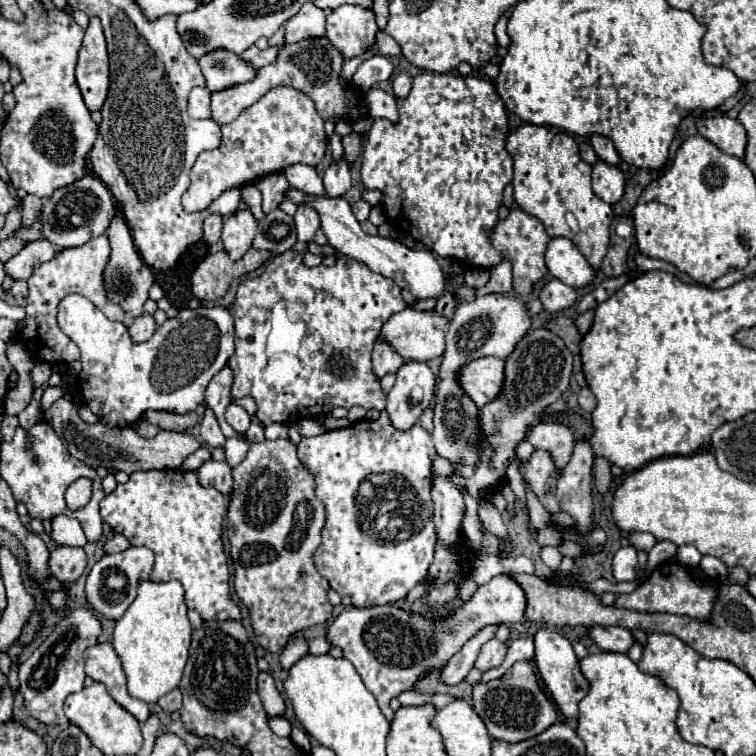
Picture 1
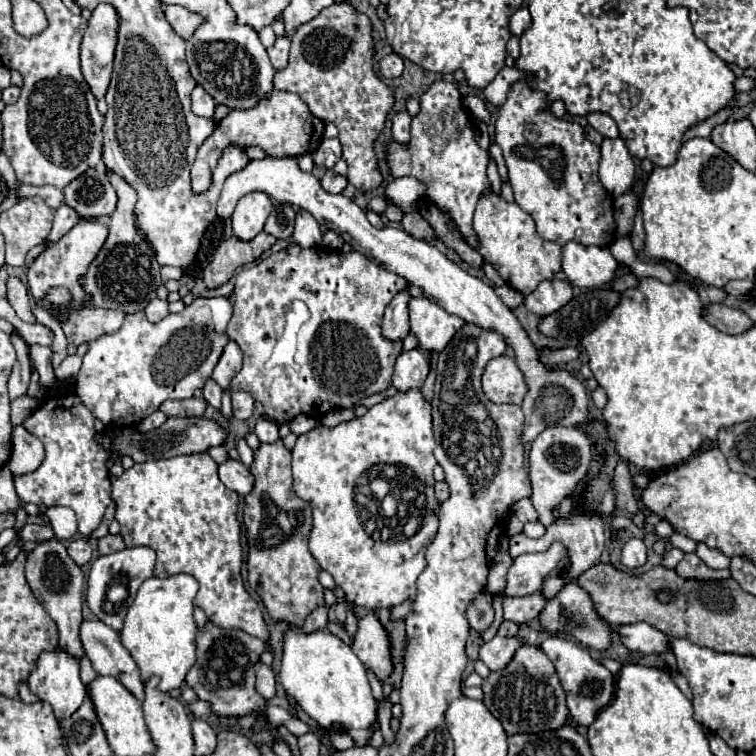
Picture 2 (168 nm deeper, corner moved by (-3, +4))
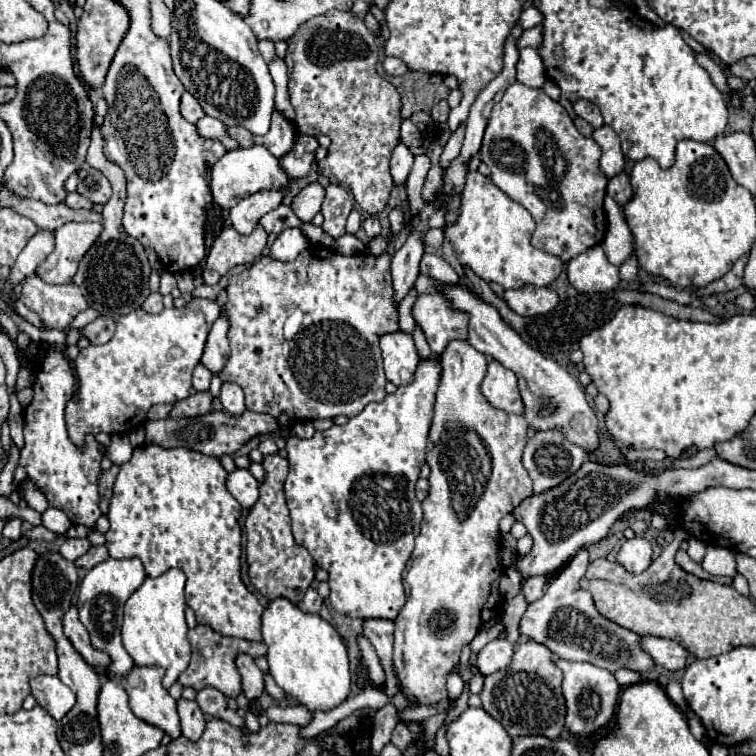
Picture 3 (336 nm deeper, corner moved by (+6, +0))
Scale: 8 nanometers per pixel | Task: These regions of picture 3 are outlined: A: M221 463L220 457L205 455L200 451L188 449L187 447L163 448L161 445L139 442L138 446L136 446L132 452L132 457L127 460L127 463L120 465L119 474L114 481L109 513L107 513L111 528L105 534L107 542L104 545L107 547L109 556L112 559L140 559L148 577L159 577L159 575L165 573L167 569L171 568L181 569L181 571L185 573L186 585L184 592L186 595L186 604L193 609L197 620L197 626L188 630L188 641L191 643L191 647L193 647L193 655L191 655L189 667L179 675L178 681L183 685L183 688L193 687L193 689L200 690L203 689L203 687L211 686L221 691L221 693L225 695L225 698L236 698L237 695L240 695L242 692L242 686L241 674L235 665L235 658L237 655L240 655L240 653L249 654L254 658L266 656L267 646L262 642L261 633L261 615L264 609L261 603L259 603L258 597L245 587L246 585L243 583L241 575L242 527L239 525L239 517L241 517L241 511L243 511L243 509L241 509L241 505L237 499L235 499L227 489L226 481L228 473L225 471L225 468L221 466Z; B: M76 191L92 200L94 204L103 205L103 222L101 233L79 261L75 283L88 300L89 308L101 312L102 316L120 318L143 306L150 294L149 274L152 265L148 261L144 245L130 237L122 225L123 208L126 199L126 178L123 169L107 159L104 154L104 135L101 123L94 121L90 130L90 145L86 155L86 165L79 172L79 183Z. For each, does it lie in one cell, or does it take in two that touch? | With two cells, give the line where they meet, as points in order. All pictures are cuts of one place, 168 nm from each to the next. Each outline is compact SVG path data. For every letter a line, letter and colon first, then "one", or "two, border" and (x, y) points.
A: two, border (197, 624), (208, 624), (214, 630), (225, 635), (261, 641)
B: two, border (86, 165), (95, 167), (110, 183), (111, 193), (104, 206)

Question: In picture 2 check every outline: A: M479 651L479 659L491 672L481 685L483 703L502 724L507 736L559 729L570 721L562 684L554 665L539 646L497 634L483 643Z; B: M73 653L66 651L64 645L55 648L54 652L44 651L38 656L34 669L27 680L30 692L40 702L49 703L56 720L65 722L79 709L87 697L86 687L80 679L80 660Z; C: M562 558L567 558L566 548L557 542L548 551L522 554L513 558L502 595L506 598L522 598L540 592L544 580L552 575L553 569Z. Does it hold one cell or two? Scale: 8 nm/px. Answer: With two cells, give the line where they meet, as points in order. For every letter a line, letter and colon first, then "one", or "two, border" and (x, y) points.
A: two, border (523, 644), (515, 651), (505, 666), (491, 672)
B: one
C: one

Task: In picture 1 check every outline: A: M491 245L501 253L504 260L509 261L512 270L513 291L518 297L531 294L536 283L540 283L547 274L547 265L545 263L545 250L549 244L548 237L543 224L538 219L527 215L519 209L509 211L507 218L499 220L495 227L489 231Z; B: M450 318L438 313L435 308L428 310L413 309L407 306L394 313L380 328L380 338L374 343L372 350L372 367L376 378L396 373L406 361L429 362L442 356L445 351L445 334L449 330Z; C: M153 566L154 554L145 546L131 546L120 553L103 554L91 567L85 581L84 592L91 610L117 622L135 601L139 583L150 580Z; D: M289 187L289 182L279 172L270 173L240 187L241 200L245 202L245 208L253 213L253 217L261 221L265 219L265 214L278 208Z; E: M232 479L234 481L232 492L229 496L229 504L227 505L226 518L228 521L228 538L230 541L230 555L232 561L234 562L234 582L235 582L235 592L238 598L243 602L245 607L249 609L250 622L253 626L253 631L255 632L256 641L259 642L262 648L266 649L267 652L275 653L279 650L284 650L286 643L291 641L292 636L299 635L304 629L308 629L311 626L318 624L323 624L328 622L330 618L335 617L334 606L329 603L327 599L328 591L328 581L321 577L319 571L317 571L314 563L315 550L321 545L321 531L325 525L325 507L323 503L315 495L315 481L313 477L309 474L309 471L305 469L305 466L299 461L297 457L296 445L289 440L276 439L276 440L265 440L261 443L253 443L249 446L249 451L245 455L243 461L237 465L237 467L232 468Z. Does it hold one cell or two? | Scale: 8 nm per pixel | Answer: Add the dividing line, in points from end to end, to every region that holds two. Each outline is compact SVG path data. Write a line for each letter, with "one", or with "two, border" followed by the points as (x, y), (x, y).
A: one
B: two, border (380, 338), (387, 341), (404, 361)
C: one
D: two, border (251, 184), (262, 196), (261, 207), (265, 213)
E: one

